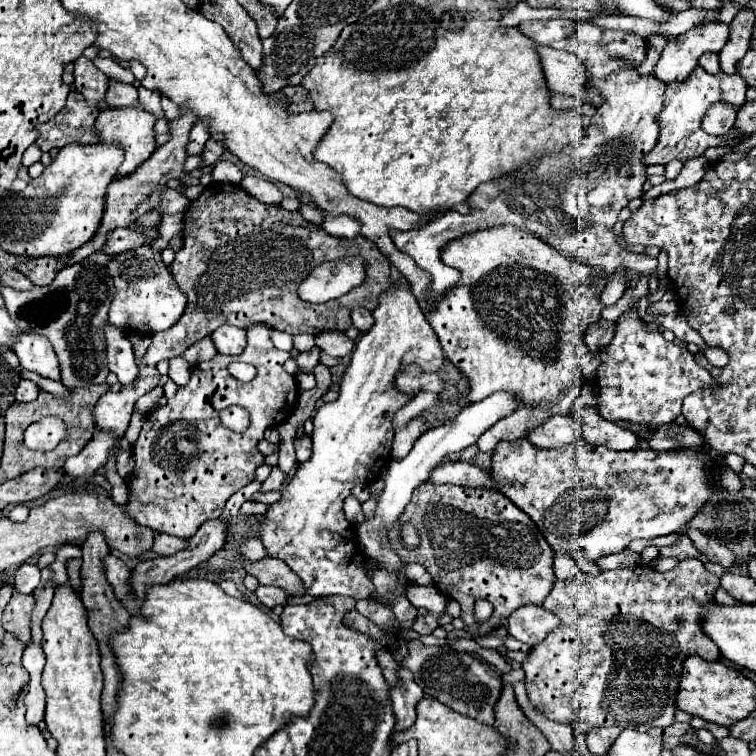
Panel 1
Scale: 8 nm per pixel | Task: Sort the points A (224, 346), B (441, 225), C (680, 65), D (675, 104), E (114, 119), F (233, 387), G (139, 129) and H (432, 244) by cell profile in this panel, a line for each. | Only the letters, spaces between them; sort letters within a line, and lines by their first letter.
A
B H
C
D
E G
F

